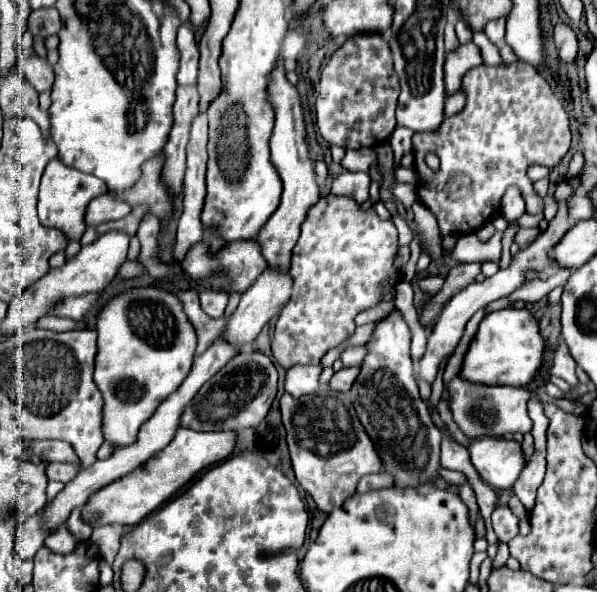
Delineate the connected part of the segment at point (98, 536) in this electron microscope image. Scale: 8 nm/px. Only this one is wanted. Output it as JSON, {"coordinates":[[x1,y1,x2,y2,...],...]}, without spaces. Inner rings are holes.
{"coordinates":[[105,526,105,528,95,528,93,530,93,536,91,540,95,540,99,544,99,550,101,550,101,558,105,562,113,562,117,550,119,550,119,532,115,526]]}

